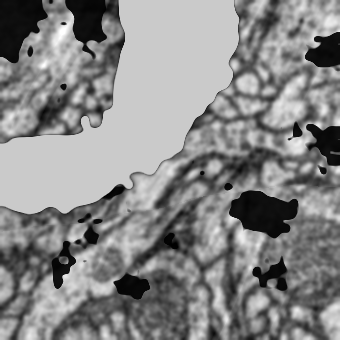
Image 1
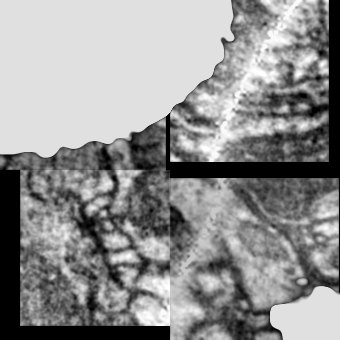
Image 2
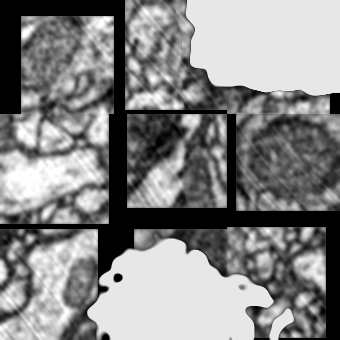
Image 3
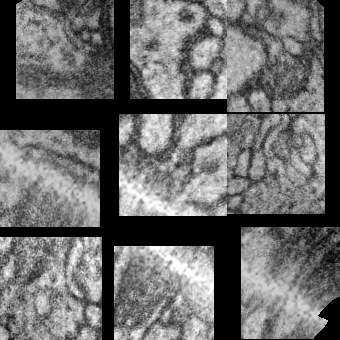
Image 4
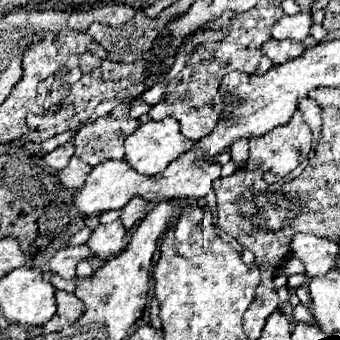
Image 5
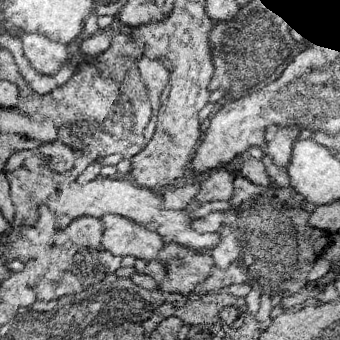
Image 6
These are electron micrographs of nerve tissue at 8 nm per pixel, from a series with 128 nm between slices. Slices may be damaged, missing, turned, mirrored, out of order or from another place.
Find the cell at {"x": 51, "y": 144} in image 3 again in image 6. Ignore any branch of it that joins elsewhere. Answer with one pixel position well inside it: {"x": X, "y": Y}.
{"x": 225, "y": 253}

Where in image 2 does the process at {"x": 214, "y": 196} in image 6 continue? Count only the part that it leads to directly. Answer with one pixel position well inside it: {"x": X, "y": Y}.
{"x": 222, "y": 288}

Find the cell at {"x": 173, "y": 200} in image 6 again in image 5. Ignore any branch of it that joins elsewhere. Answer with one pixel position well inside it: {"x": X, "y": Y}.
{"x": 131, "y": 215}

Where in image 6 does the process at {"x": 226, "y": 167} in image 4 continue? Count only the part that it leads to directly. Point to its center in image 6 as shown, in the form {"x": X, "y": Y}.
{"x": 122, "y": 236}

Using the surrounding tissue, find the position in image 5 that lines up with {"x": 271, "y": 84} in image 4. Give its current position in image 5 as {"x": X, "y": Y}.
{"x": 24, "y": 167}

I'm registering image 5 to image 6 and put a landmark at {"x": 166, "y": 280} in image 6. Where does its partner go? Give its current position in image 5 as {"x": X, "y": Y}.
{"x": 119, "y": 121}

